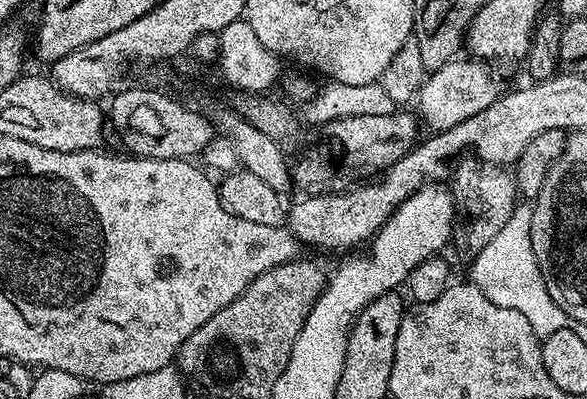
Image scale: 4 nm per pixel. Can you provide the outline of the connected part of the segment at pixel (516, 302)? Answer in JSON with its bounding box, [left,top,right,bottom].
[470,205,569,336]

